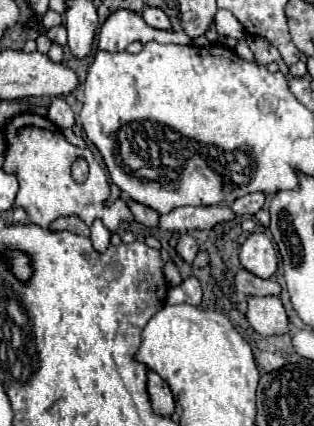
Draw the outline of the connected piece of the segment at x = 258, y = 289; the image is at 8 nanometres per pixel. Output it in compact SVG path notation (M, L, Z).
M239 270L235 276L235 288L241 294L249 296L279 296L281 286L275 278L259 278L247 270Z

